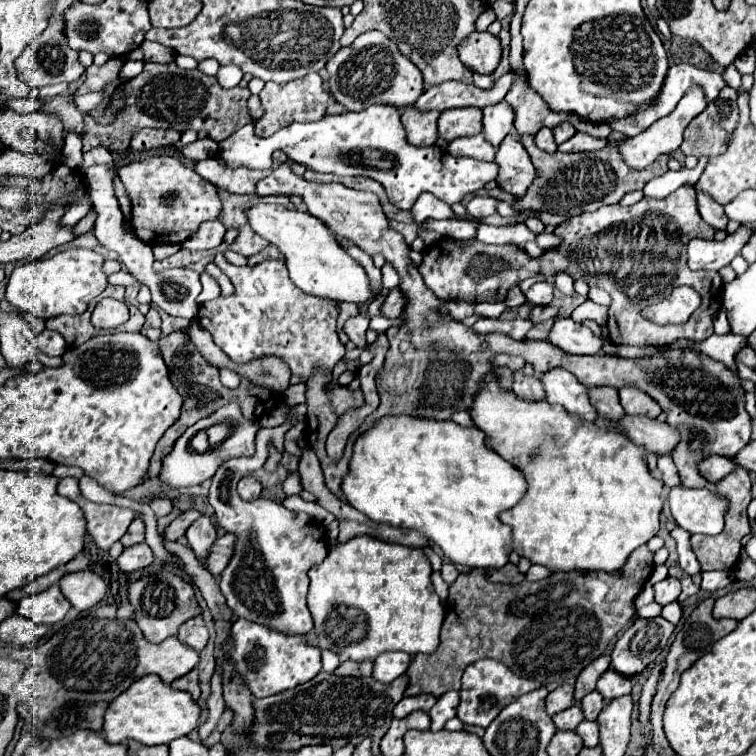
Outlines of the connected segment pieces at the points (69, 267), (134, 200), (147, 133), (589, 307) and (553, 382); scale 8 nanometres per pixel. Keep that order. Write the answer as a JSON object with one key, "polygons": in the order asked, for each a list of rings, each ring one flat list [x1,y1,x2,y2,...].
{"polygons":[[[65,249,49,259,39,259,15,267,7,283,7,301,33,313,39,319,57,315,79,315,87,309,89,301,101,295,107,287,107,275,103,273,103,257,91,249]],[[155,155,143,161,127,163,119,169,119,177,131,201,131,227,133,233,147,245,187,241,203,221,217,219,221,201,215,185,203,181,193,169,181,165,179,159,169,155]],[[141,129,139,133,135,133,133,141,131,141,131,149,133,151,149,151,149,149,157,149,157,147,167,147,167,145,175,145,179,141,181,133,175,129]],[[588,299,572,312,571,318,577,323,582,323,586,319,595,320,600,326,603,326,604,320,604,326,606,326,608,306,597,304]],[[551,369,539,377,545,389,545,399,551,405,563,405,571,415,587,421,597,419,595,407,587,401,587,387,565,369]]]}

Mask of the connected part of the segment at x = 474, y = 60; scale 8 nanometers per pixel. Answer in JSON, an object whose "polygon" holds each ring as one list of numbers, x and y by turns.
{"polygon":[[471,33,459,43,459,57,473,73,493,73,501,59,501,43,491,33]]}

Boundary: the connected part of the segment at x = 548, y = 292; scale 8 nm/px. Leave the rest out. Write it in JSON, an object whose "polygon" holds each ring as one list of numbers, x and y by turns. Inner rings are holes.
{"polygon":[[539,281,527,291,527,301,533,301,535,305,549,305,553,301,553,283,551,281]]}

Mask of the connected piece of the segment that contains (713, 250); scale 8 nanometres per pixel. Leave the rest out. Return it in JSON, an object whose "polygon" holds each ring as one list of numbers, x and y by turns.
{"polygon":[[749,227,737,229,735,233,727,235,723,241,707,241,707,239,691,239,687,253,689,253,689,267,693,271,719,271,721,267,729,265,735,255,741,253,743,245,749,241,753,231]]}

